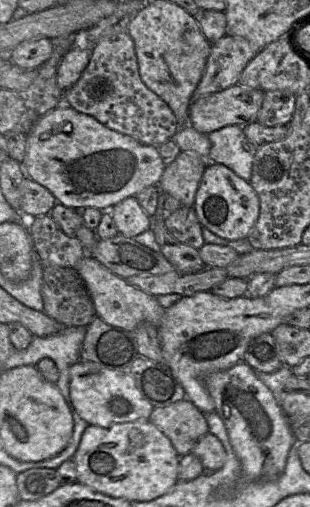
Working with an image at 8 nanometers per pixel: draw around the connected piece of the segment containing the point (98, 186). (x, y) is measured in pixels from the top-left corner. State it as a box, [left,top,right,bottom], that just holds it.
[22,104,165,211]

